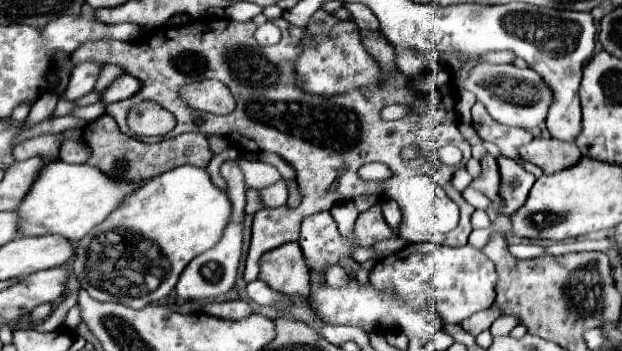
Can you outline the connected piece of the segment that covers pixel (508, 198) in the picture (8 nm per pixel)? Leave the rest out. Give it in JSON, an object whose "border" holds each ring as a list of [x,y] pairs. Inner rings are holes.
{"border":[[[498,155],[498,169],[500,169],[500,189],[498,195],[502,199],[502,205],[498,207],[498,215],[510,215],[518,207],[524,205],[530,187],[534,185],[536,177],[528,173],[520,163],[516,163],[510,157]]]}

